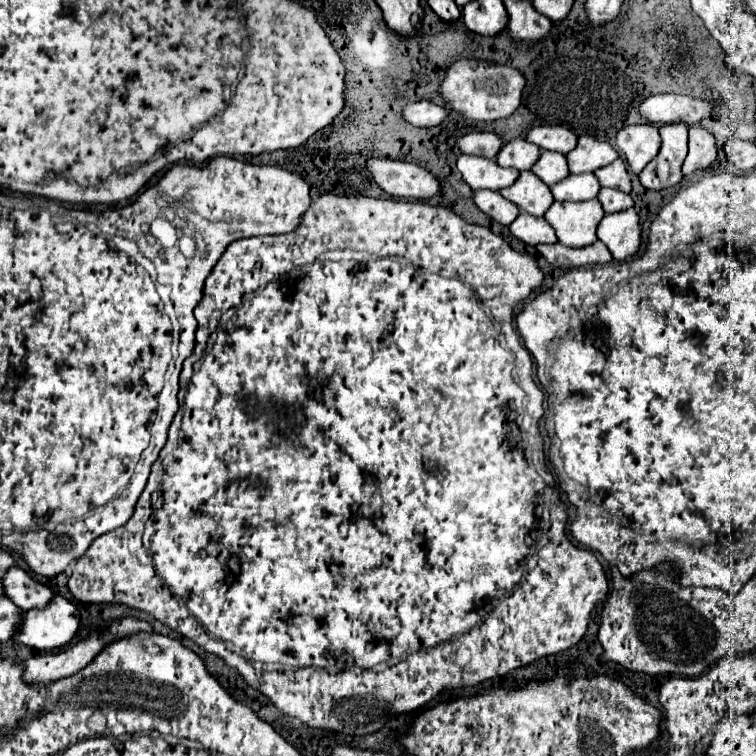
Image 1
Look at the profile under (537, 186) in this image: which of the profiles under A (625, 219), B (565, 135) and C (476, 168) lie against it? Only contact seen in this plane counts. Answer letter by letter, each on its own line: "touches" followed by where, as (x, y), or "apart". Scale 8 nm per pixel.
A: apart
B: apart
C: touches (512, 183)

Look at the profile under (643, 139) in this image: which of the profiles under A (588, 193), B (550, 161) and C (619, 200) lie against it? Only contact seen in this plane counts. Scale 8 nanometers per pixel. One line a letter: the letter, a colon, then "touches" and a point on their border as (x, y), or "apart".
A: apart
B: apart
C: apart

